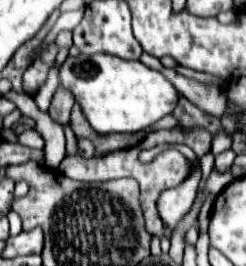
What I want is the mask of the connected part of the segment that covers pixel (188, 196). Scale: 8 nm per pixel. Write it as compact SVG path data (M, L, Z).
M178 146L178 150L190 160L190 174L180 186L164 190L158 198L158 214L172 230L176 228L180 218L192 208L192 202L196 198L196 190L202 178L200 160L196 158L196 154L188 146Z

